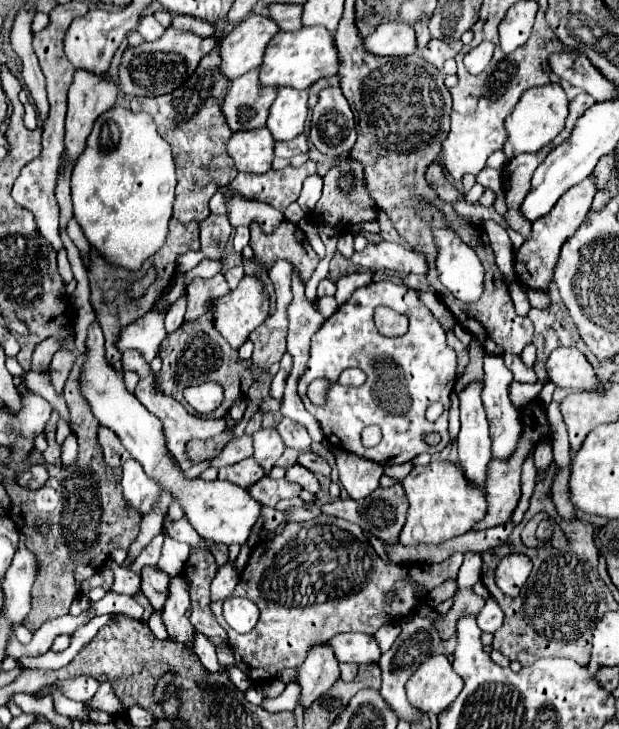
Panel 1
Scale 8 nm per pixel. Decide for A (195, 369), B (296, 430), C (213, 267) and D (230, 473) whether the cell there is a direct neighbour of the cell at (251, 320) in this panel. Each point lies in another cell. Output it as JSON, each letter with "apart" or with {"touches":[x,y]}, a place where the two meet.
{"A":{"touches":[220,333]},"B":"apart","C":"apart","D":"apart"}

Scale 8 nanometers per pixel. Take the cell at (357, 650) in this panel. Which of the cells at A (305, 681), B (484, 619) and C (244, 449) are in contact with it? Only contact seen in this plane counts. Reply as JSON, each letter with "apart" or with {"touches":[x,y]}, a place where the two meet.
{"A":{"touches":[333,651]},"B":"apart","C":"apart"}

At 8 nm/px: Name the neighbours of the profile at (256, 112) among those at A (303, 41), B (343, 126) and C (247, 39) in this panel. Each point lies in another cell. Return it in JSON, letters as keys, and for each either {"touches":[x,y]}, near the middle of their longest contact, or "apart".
{"A":{"touches":[260,85]},"B":"apart","C":{"touches":[244,73]}}

